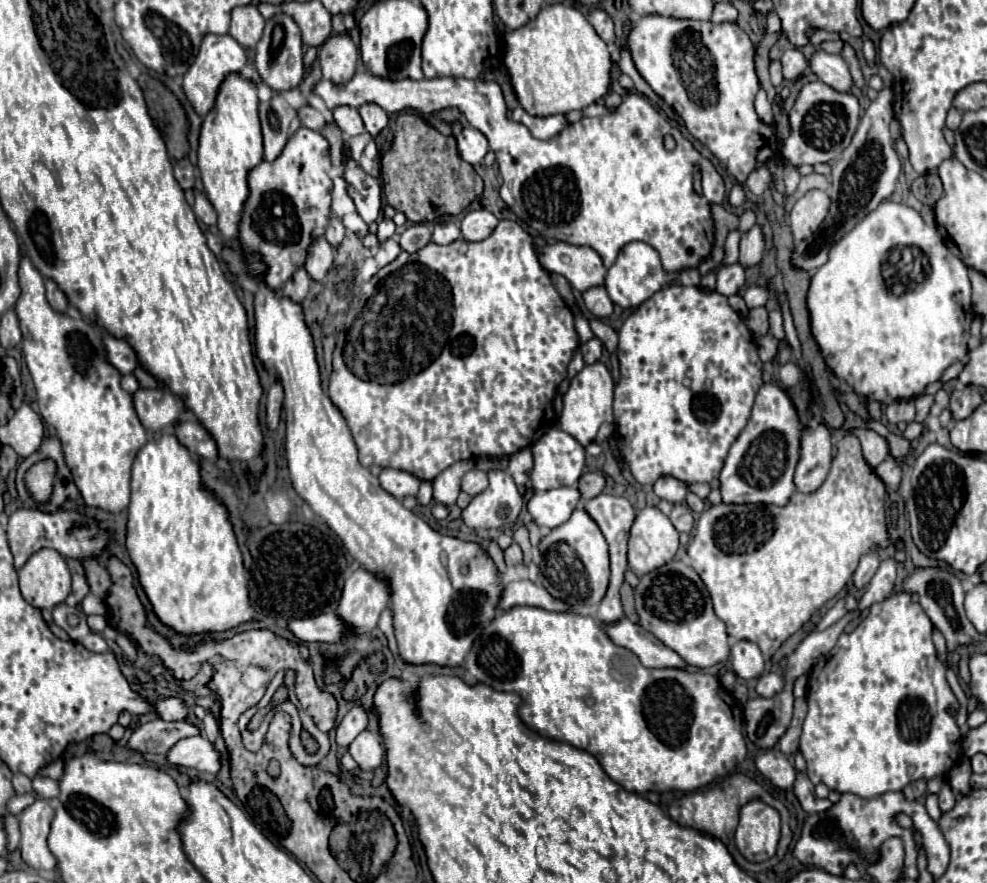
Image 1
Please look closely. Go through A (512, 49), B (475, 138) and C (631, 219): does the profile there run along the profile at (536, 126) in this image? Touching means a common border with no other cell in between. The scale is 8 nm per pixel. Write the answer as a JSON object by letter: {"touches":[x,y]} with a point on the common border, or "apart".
{"A":{"touches":[540,116]},"B":"apart","C":{"touches":[532,134]}}

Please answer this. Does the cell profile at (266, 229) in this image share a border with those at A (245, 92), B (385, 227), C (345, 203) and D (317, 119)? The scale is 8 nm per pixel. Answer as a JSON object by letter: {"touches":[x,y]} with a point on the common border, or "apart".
{"A":{"touches":[244,206]},"B":"apart","C":{"touches":[331,192]},"D":{"touches":[309,128]}}

